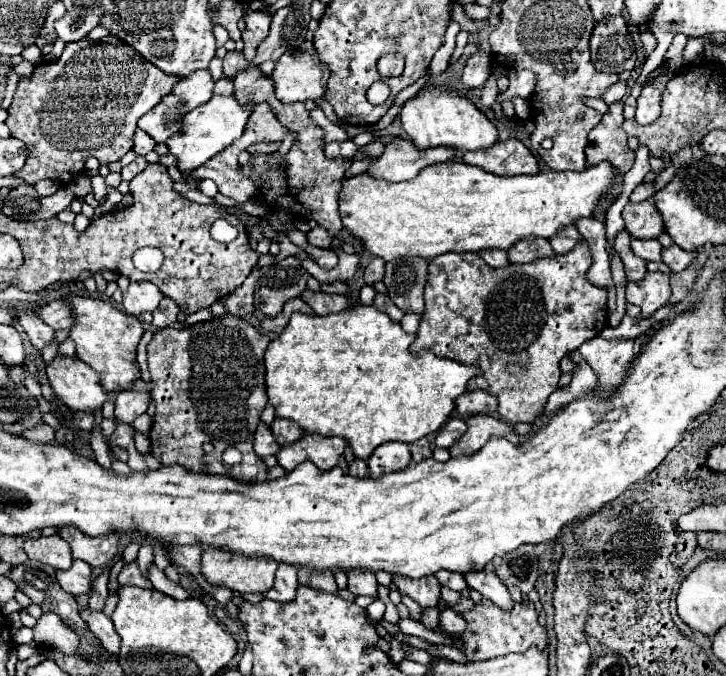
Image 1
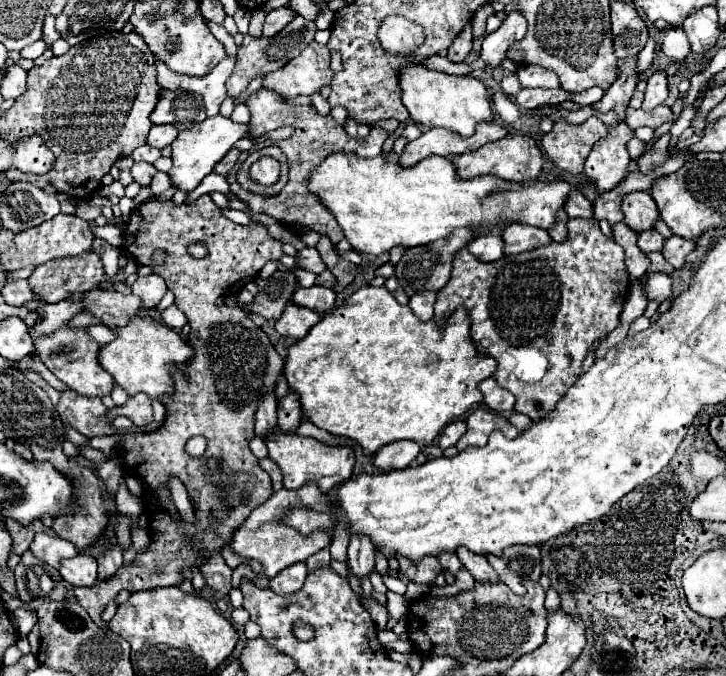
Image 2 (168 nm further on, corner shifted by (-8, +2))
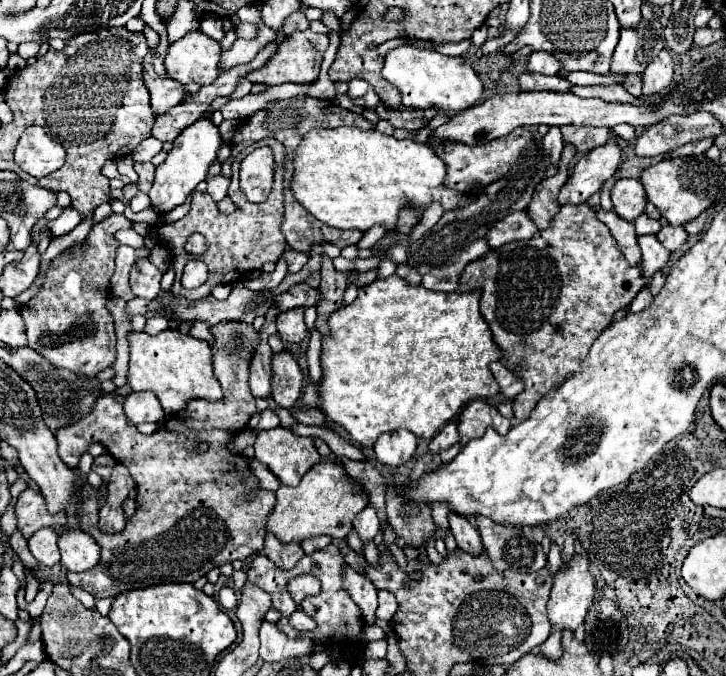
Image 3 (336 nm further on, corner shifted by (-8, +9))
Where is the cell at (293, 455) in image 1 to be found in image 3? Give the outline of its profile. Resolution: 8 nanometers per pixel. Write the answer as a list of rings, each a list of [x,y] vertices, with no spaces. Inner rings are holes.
[[[282,426],[260,432],[254,450],[256,460],[260,460],[284,486],[296,486],[300,478],[320,462],[312,438],[300,438]]]

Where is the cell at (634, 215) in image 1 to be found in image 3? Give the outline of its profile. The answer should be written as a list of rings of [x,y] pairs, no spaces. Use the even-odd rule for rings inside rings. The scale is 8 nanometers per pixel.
[[[632,178],[616,180],[610,190],[610,198],[614,204],[614,212],[624,220],[636,220],[644,212],[644,206],[648,202],[640,180]]]

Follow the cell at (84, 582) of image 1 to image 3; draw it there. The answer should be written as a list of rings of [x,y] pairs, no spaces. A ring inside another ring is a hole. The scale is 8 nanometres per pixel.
[[[68,528],[60,532],[58,546],[62,552],[62,566],[70,572],[90,570],[100,558],[100,548],[96,540],[80,528]]]

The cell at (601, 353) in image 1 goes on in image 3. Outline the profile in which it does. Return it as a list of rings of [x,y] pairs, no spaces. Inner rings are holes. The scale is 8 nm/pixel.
[[[642,288],[642,290],[636,294],[636,298],[632,300],[632,304],[630,304],[630,310],[632,310],[632,312],[640,312],[640,310],[644,310],[644,308],[648,306],[648,302],[652,302],[650,288]]]

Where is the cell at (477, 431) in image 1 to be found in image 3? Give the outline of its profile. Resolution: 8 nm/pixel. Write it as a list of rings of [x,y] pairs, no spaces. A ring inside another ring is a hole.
[[[472,400],[460,414],[458,420],[459,443],[466,445],[472,438],[484,436],[486,428],[492,426],[498,434],[506,434],[510,430],[510,420],[500,416],[500,412],[484,400]]]

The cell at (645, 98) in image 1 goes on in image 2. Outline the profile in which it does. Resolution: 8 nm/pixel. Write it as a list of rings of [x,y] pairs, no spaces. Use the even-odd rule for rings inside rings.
[[[658,71],[648,79],[648,87],[646,87],[646,99],[642,103],[644,111],[652,111],[658,105],[662,105],[668,97],[668,87],[666,87],[666,73]]]

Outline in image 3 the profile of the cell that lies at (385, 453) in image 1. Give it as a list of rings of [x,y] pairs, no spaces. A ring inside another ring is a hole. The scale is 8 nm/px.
[[[396,430],[392,434],[380,434],[374,444],[376,460],[388,466],[400,466],[408,462],[418,446],[418,438],[408,430]]]

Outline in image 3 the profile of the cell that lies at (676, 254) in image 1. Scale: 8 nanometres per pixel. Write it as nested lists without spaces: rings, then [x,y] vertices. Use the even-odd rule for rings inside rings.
[[[670,224],[664,226],[656,236],[662,242],[662,246],[666,246],[668,250],[676,250],[688,240],[688,234],[686,234],[684,226],[670,226]]]

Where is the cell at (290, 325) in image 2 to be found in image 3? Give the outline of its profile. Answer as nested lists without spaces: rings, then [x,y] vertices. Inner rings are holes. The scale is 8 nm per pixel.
[[[292,308],[288,312],[278,314],[276,328],[284,342],[290,342],[290,344],[302,342],[308,334],[308,328],[304,326],[304,308]]]

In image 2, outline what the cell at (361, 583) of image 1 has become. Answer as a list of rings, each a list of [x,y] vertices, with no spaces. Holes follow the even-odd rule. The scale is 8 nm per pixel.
[[[352,537],[348,545],[348,565],[358,581],[370,577],[376,567],[376,553],[368,537]]]

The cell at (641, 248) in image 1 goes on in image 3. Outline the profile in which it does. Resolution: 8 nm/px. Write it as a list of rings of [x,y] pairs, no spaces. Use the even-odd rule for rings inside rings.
[[[640,214],[636,220],[634,220],[634,226],[636,226],[636,234],[638,236],[644,236],[644,234],[656,234],[662,226],[658,220],[650,218],[648,214]]]

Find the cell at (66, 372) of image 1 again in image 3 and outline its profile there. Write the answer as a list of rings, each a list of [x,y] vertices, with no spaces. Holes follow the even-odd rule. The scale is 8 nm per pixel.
[[[110,214],[90,230],[82,256],[70,256],[66,252],[58,254],[50,262],[38,294],[18,310],[24,318],[28,346],[50,360],[56,368],[68,368],[94,378],[116,360],[114,320],[106,302],[110,296],[110,276],[114,272],[116,248],[120,246],[114,240],[114,232],[120,228],[132,228],[132,222],[122,214]],[[62,334],[66,334],[66,338],[60,338]]]

